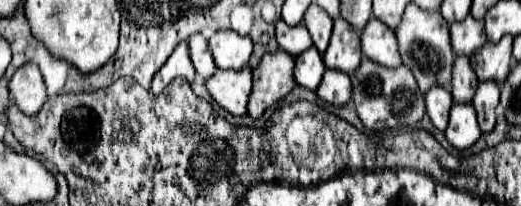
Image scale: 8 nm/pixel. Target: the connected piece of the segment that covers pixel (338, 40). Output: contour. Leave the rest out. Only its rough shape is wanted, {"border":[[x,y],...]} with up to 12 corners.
{"border":[[343,18],[323,54],[325,68],[351,76],[361,62],[359,34]]}

